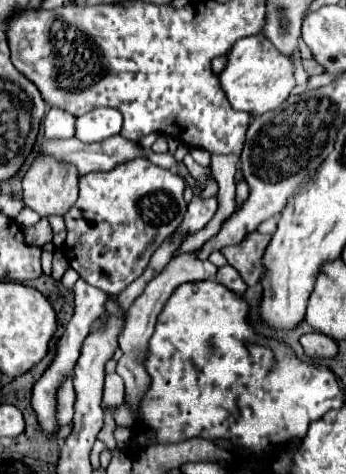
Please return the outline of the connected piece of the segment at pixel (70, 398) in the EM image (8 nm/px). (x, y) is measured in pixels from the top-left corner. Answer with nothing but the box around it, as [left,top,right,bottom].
[57,381,75,425]

